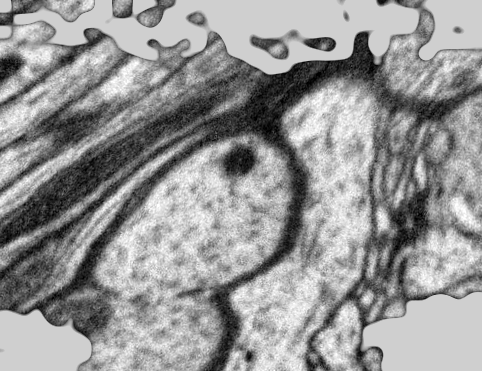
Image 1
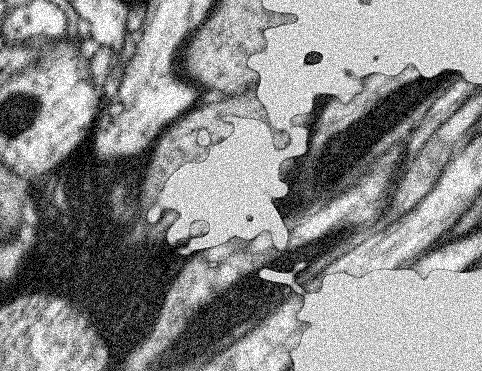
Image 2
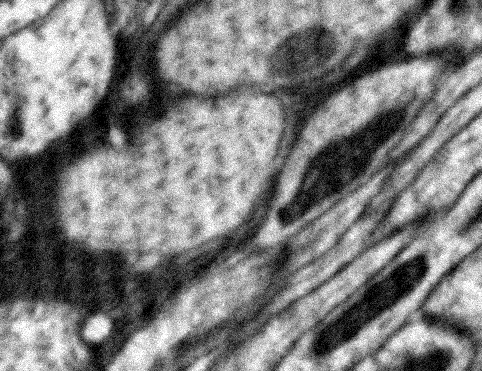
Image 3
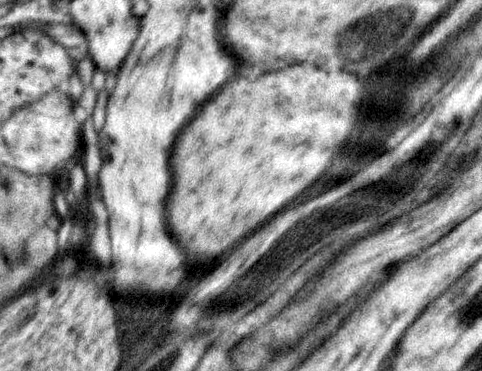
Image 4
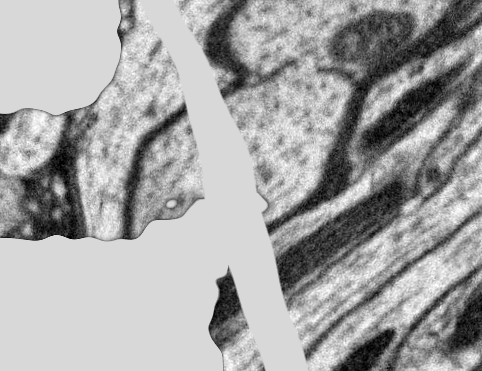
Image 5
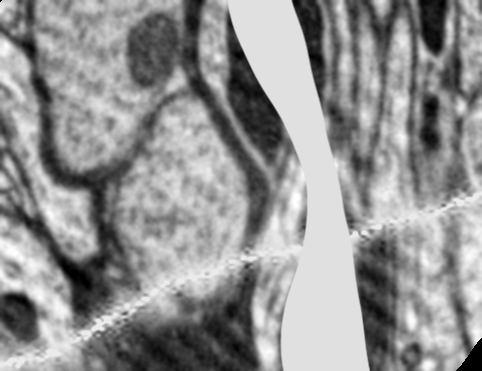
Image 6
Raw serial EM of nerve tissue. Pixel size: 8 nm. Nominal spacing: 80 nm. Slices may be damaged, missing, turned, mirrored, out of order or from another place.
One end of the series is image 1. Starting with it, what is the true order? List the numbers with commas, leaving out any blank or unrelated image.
1, 4, 5, 2, 6, 3

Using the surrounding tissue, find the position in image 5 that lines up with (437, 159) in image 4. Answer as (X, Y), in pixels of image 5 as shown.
(437, 149)

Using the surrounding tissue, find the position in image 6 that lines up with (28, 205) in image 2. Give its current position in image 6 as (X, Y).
(105, 356)

